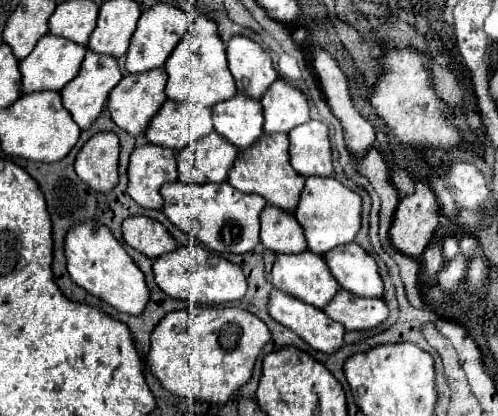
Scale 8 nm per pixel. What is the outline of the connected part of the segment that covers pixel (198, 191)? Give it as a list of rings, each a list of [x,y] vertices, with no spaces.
[[[175,181],[161,187],[161,197],[167,219],[217,253],[247,253],[259,243],[259,213],[267,203],[255,193],[239,193],[227,181],[207,185]]]

